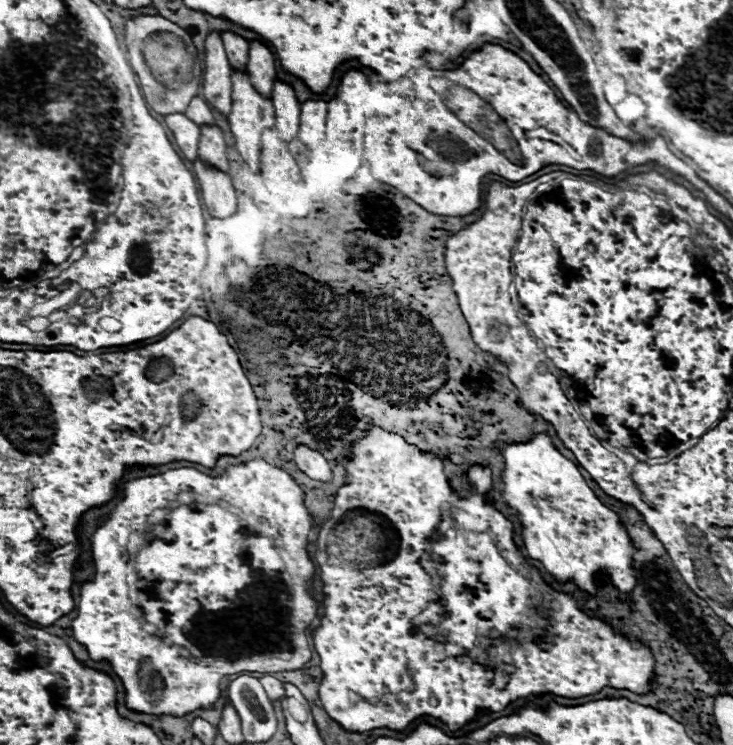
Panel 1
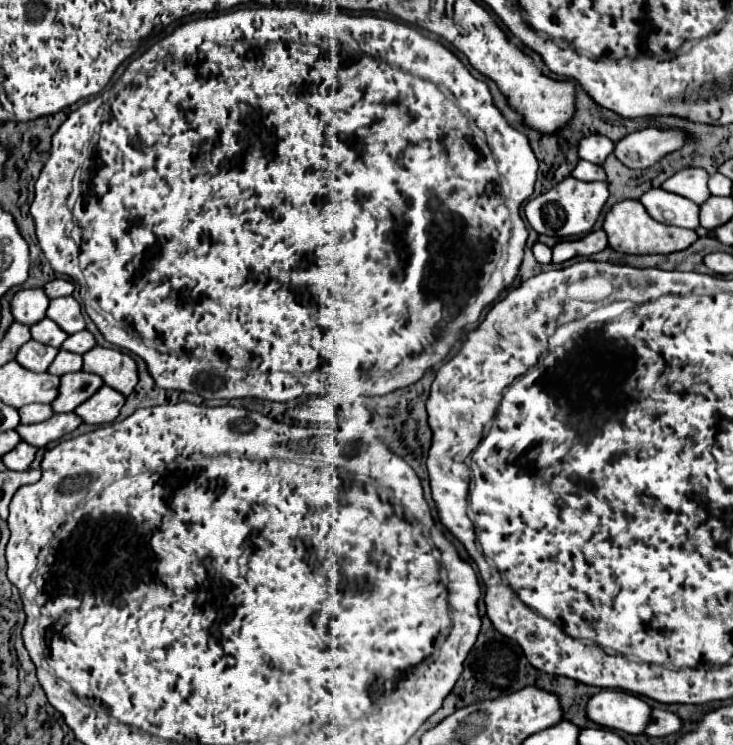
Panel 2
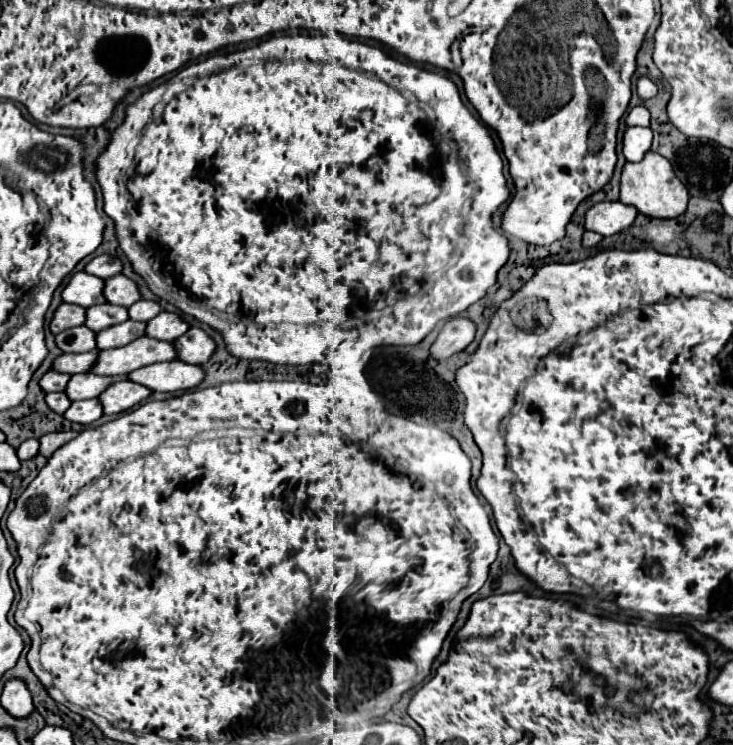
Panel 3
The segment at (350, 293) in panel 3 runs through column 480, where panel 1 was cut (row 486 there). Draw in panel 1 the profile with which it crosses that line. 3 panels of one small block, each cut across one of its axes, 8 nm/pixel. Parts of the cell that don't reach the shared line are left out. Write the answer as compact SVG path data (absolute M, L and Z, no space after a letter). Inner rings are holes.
M252 460L252 462L240 464L240 466L228 466L226 474L220 478L210 478L194 468L176 468L176 470L162 472L158 476L130 480L124 484L122 502L116 506L116 510L110 514L110 518L90 538L96 574L92 580L88 580L80 586L78 616L72 620L74 638L86 646L92 660L108 660L110 662L114 674L122 680L122 684L126 688L126 706L128 708L132 708L136 712L156 714L156 716L158 714L184 716L186 712L194 712L196 708L208 708L210 704L202 702L200 698L206 698L206 700L216 698L218 700L220 698L220 680L224 677L238 676L245 671L264 674L264 672L280 672L280 670L288 670L288 668L302 668L312 658L310 644L308 644L308 628L310 628L310 622L316 618L316 608L318 608L318 602L314 598L310 598L304 588L304 584L308 584L314 574L312 560L308 558L308 552L306 552L306 542L308 542L306 536L308 536L312 524L314 524L314 516L310 516L306 506L302 504L302 490L298 488L298 484L284 470L274 468L274 466L266 464L264 460ZM228 509L233 511L228 512ZM154 510L157 510L157 514L152 514ZM128 592L132 592L132 600L136 600L136 604L130 600ZM238 598L242 598L242 600L238 600ZM142 608L144 608L144 612L142 612ZM180 612L188 612L188 614L184 614L186 618L181 617ZM189 644L200 646L199 650L202 648L204 654L210 655L189 657L189 653L185 651ZM198 682L200 682L200 688L198 688Z

